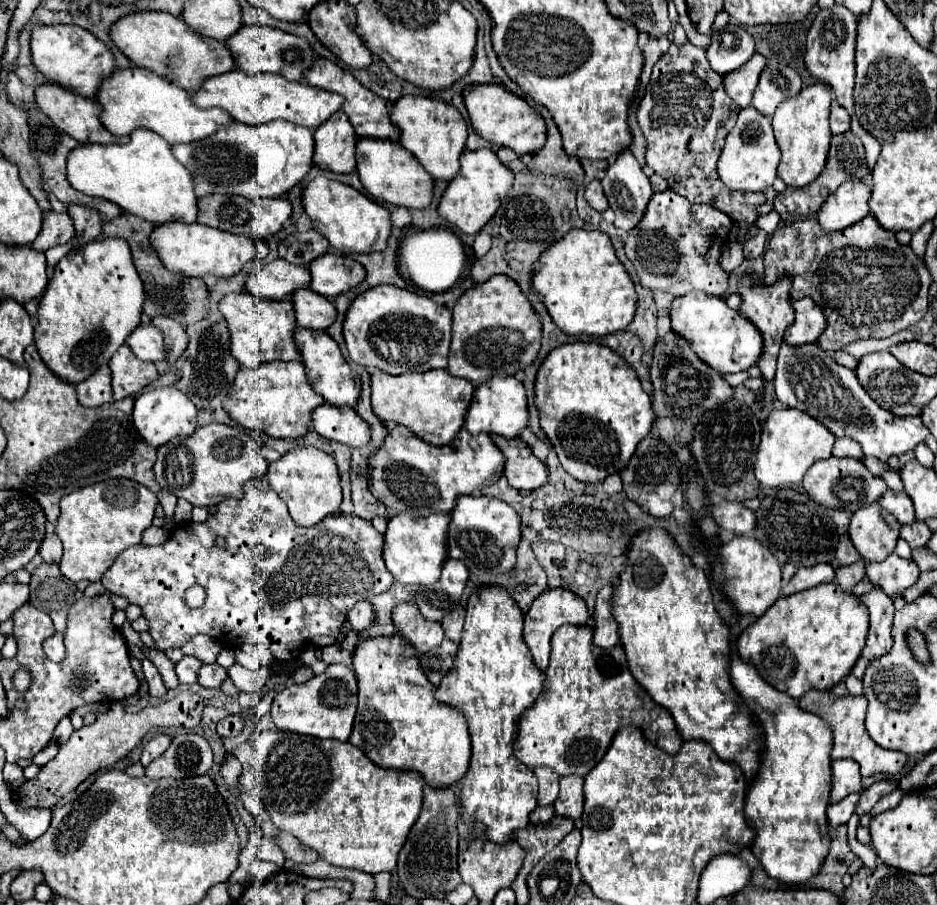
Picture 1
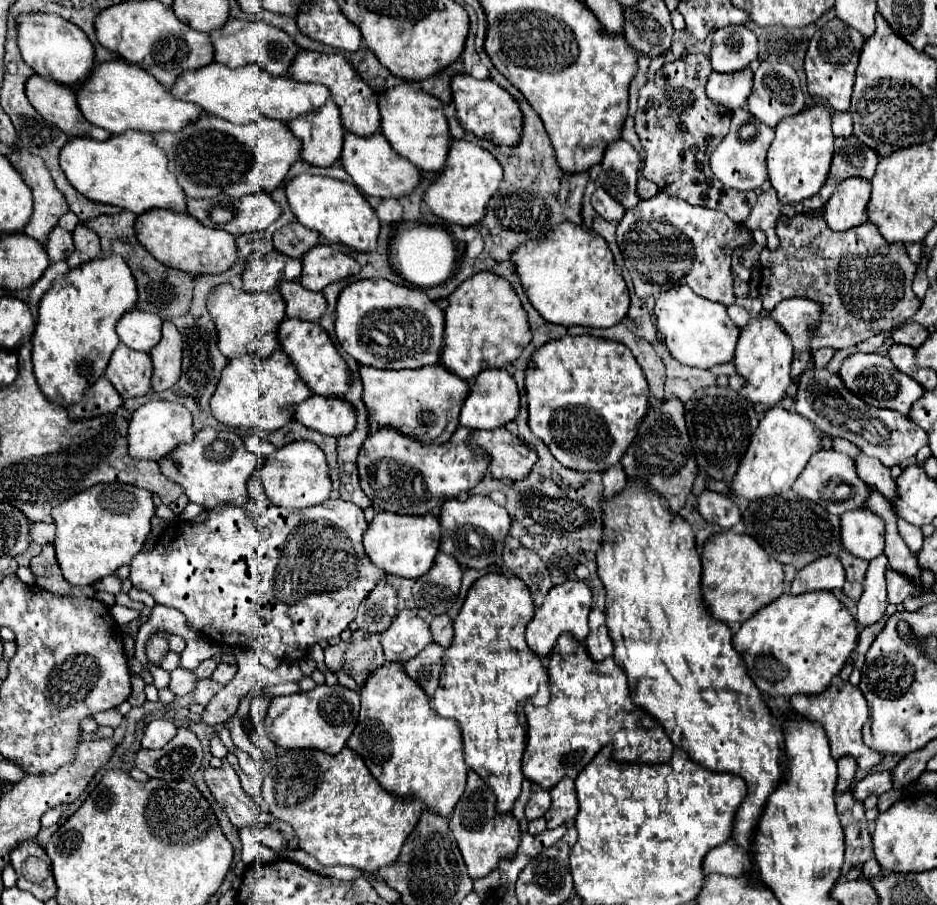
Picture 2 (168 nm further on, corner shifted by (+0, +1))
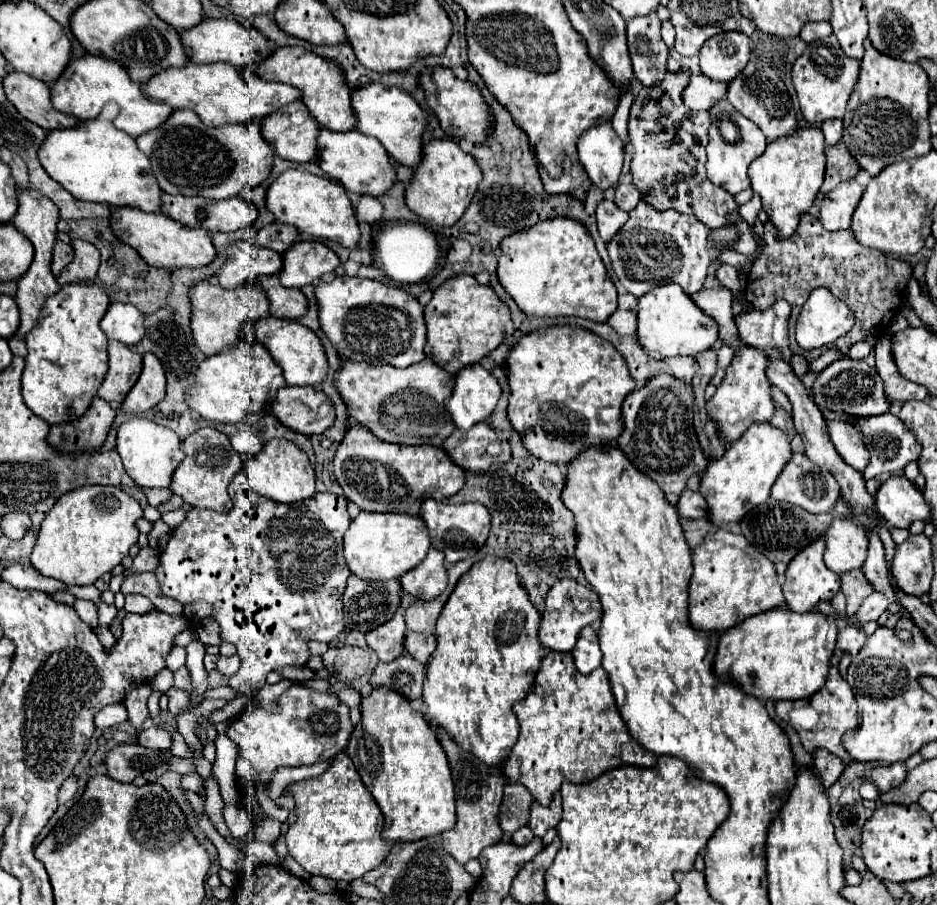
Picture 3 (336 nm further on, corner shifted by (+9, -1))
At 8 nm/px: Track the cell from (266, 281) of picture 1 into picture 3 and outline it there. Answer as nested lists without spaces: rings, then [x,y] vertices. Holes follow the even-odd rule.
[[[236,241],[228,247],[228,259],[218,271],[218,281],[224,289],[238,285],[254,285],[264,275],[278,275],[282,271],[284,257],[272,249]]]

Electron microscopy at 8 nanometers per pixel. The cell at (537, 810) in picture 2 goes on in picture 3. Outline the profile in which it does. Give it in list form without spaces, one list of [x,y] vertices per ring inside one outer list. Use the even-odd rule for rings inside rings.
[[[506,783],[504,787],[504,799],[502,799],[502,817],[500,817],[500,827],[504,833],[514,833],[520,827],[528,823],[530,817],[530,807],[532,807],[530,791],[518,783]]]

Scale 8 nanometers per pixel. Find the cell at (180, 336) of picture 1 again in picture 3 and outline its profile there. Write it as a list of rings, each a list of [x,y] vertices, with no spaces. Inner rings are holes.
[[[144,353],[144,369],[140,379],[130,389],[122,409],[128,413],[142,413],[152,409],[158,401],[164,399],[166,393],[166,375],[160,359],[154,353]]]

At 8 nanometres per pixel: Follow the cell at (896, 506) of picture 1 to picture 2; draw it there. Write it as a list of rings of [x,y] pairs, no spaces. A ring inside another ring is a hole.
[[[859,453],[855,457],[855,467],[857,467],[857,475],[865,483],[875,485],[875,489],[879,489],[889,501],[891,501],[891,497],[895,497],[895,481],[891,479],[889,469],[879,459]]]

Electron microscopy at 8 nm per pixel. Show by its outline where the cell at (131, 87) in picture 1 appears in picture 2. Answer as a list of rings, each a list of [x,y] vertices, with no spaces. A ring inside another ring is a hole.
[[[123,59],[95,65],[87,81],[83,81],[77,89],[77,105],[89,123],[99,125],[113,135],[125,133],[127,129],[143,133],[179,131],[183,129],[183,125],[199,119],[199,115],[203,113],[203,109],[199,109],[195,103],[173,99],[171,93],[165,91],[159,81],[155,81],[155,77],[151,77],[145,69],[137,65],[125,63]]]

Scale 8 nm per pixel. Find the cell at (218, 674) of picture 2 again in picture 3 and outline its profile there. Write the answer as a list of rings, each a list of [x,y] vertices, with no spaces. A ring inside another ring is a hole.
[[[234,655],[234,657],[220,657],[216,669],[218,669],[222,675],[228,675],[228,677],[230,677],[230,675],[234,675],[234,673],[240,669],[240,665],[242,665],[240,655]]]

